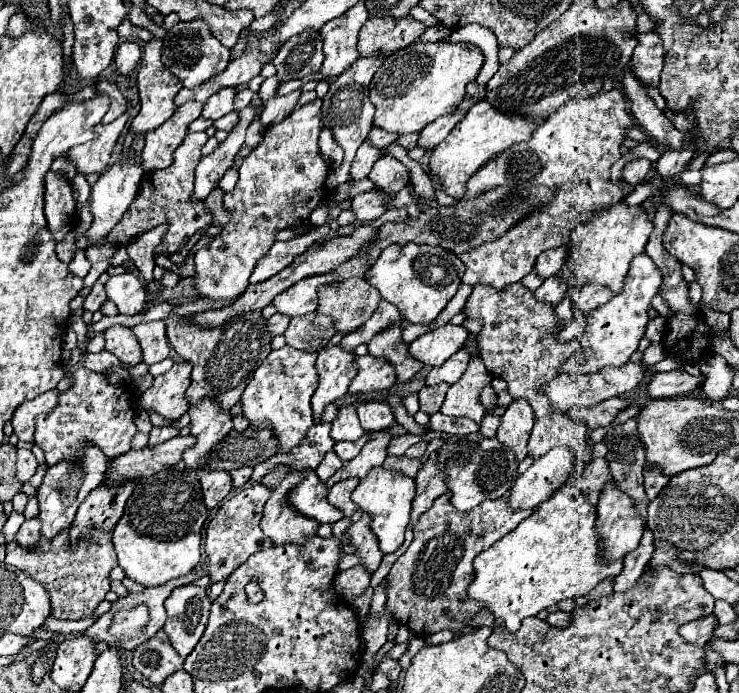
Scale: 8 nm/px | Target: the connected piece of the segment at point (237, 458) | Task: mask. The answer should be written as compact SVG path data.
M249 426L243 432L231 430L221 444L217 444L209 456L203 460L203 470L235 470L243 466L257 466L263 460L269 460L279 450L277 438L269 426L255 428Z

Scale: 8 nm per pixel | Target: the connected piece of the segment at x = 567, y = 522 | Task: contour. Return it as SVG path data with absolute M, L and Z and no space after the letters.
M565 484L513 532L475 558L475 580L469 586L469 598L485 602L485 608L489 608L495 618L501 618L509 632L517 632L525 618L537 616L541 610L547 610L565 598L587 596L605 578L615 578L621 574L623 560L601 564L601 536L597 534L597 508L577 486Z

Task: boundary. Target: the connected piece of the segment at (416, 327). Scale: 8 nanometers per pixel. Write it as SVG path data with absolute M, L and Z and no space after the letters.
M427 322L427 324L407 324L405 328L403 328L403 338L405 338L405 342L407 344L411 344L415 338L419 338L421 334L427 334L429 332L429 326L431 322Z

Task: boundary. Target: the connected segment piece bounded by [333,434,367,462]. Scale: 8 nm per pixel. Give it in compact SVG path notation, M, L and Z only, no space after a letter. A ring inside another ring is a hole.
M367 434L361 436L359 440L355 440L355 442L337 442L333 450L337 452L337 456L339 456L343 462L347 462L347 460L353 460L353 458L361 452L361 448L365 446L365 442L367 442Z

